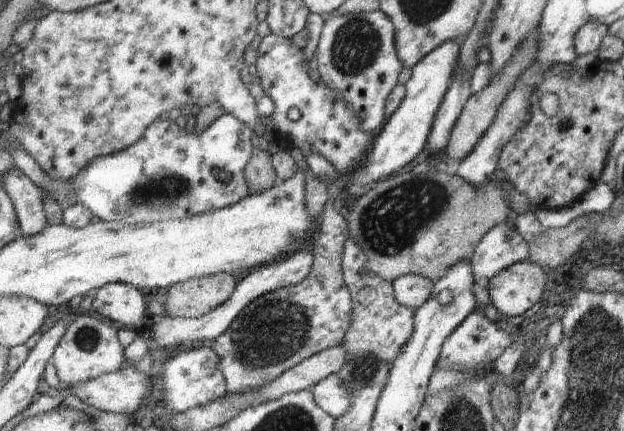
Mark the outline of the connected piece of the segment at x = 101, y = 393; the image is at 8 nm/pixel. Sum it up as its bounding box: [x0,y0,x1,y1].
[64,365,151,414]

